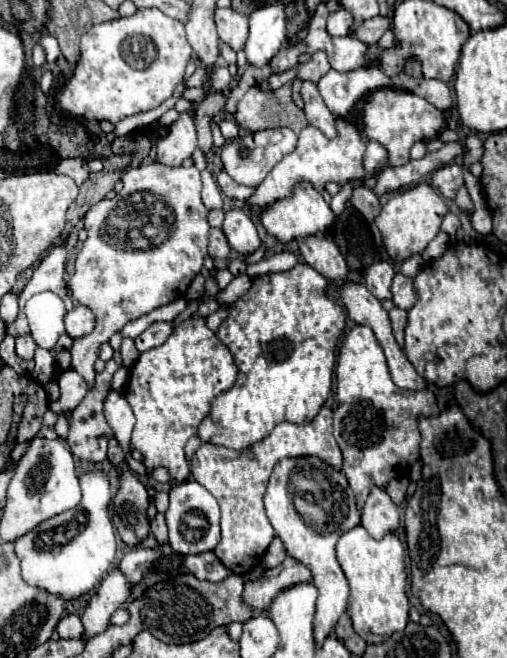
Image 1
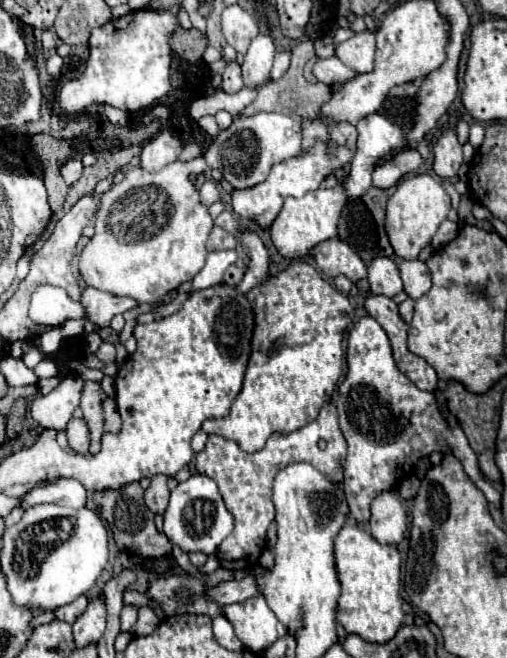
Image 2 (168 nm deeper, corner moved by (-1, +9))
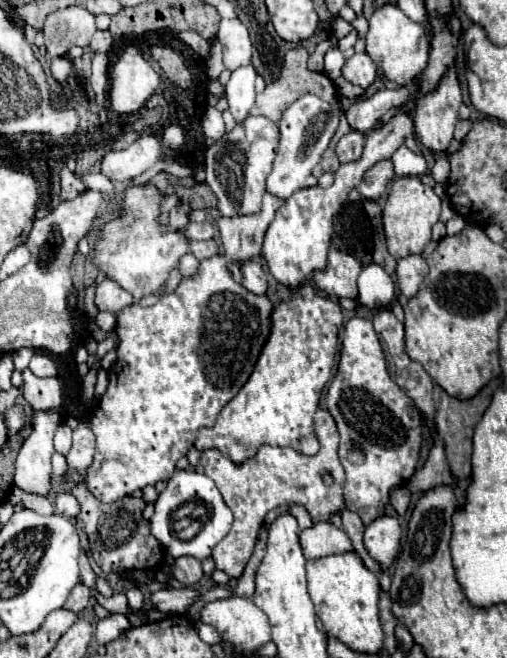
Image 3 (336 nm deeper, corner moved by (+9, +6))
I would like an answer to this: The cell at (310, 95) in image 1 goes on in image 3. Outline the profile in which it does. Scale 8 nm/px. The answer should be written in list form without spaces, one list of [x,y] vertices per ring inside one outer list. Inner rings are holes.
[[[351,131],[351,133],[343,135],[341,141],[337,143],[337,157],[341,163],[359,161],[363,147],[365,147],[365,135],[359,131]]]

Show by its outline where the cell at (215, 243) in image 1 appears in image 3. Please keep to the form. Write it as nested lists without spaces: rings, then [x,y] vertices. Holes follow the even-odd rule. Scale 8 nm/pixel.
[[[209,239],[209,241],[189,241],[189,251],[201,261],[201,259],[217,255],[219,247],[217,247],[217,243],[213,239]]]

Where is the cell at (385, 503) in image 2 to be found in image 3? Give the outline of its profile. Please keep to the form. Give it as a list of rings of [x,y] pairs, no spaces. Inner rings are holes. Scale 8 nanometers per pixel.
[[[383,515],[379,519],[375,519],[363,535],[365,547],[369,551],[369,555],[383,567],[389,567],[393,563],[393,559],[399,553],[399,543],[401,543],[401,527],[397,523],[397,519]]]

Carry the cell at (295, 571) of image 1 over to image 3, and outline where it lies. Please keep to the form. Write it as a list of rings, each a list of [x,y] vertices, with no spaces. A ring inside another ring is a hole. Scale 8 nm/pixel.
[[[159,589],[151,593],[149,601],[163,613],[185,613],[185,609],[199,597],[197,589]]]

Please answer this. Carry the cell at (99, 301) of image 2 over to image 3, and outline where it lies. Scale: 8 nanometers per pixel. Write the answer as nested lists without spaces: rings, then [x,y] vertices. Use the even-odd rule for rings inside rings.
[[[105,277],[99,285],[97,285],[97,293],[95,293],[95,303],[99,311],[111,311],[111,313],[119,313],[123,307],[133,303],[133,297],[127,289],[121,289],[121,285],[117,285],[117,281]]]

